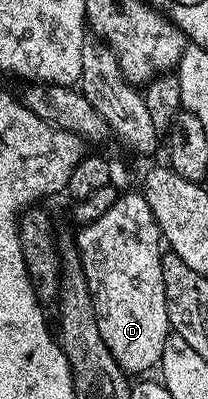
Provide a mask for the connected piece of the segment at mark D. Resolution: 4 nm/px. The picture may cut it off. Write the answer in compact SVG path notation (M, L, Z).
M123 191L100 218L77 233L82 269L98 315L98 329L116 362L128 374L157 369L172 329L164 294L164 241L141 191Z

